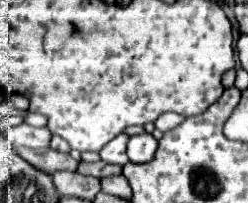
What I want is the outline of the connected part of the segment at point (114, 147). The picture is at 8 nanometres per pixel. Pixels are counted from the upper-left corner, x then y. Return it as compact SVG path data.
M120 134L116 136L114 140L110 140L110 144L106 144L106 148L102 148L100 152L100 158L108 164L118 164L118 166L124 166L128 162L128 156L126 156L126 142L128 142L128 136L126 134Z

